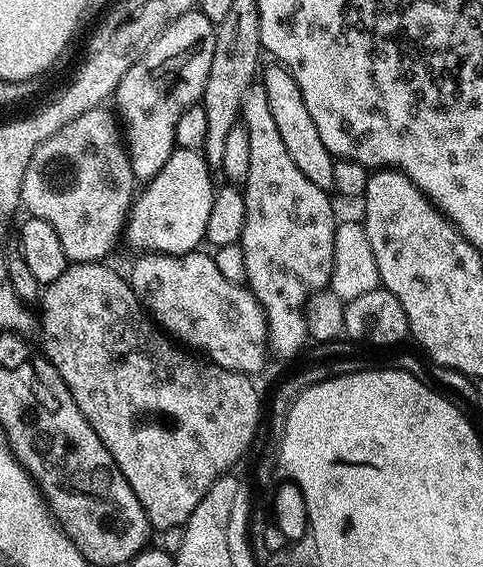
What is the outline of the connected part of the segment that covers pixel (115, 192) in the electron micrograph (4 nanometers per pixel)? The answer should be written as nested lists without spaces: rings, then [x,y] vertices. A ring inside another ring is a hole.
[[[102,106],[88,109],[79,117],[72,118],[67,125],[60,126],[54,134],[36,146],[22,175],[20,204],[27,208],[30,216],[44,218],[44,222],[56,230],[67,261],[76,264],[105,261],[118,235],[121,232],[123,235],[132,212],[130,199],[134,196],[136,181],[130,165],[130,153],[126,150],[119,121],[115,117],[114,121],[106,110]]]

